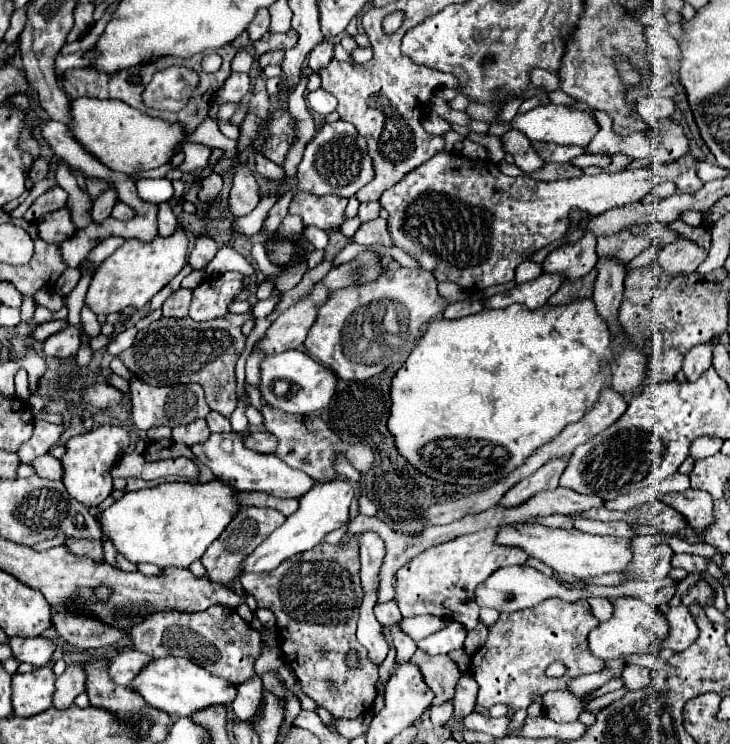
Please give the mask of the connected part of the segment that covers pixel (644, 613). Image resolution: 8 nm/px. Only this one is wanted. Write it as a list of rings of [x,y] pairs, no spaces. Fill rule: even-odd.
[[[622,597],[614,601],[614,613],[608,621],[600,623],[590,635],[588,635],[588,649],[598,659],[604,659],[604,663],[620,659],[626,663],[626,655],[658,655],[662,645],[662,611],[656,607],[650,607],[634,597]]]

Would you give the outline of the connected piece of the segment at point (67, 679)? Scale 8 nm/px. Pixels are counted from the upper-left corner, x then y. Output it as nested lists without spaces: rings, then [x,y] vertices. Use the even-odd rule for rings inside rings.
[[[70,663],[66,671],[56,681],[56,693],[54,693],[54,707],[66,709],[74,703],[74,699],[84,693],[86,683],[86,671],[84,663]]]

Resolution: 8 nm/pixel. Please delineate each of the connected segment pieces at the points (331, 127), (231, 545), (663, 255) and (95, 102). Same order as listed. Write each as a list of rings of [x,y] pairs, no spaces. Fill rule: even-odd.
[[[336,121],[326,123],[322,129],[314,135],[314,139],[306,145],[304,157],[296,171],[296,181],[300,191],[308,191],[314,195],[342,195],[352,197],[358,189],[362,189],[370,179],[374,177],[372,159],[368,157],[366,139],[356,131],[352,123]]]
[[[244,507],[244,509],[240,509],[238,515],[224,529],[224,533],[208,547],[208,551],[200,559],[202,565],[206,567],[208,577],[216,583],[222,583],[222,585],[238,579],[240,575],[236,575],[236,567],[240,567],[240,559],[244,559],[244,555],[250,555],[276,527],[280,527],[284,523],[284,519],[286,517],[280,511],[268,509],[268,507]]]
[[[676,239],[660,251],[656,257],[656,265],[668,273],[668,275],[678,275],[678,273],[692,273],[698,269],[698,265],[708,257],[708,251],[702,249],[696,241],[692,239]]]
[[[80,97],[74,99],[70,105],[72,105],[70,129],[74,137],[104,165],[108,165],[114,171],[122,171],[126,175],[158,169],[170,163],[172,157],[176,155],[176,149],[184,145],[188,139],[184,123],[166,121],[162,117],[150,117],[120,101]]]

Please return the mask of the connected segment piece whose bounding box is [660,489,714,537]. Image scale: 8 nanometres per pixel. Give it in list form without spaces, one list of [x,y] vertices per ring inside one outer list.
[[[686,489],[682,493],[668,493],[660,495],[660,501],[674,507],[680,511],[690,527],[702,537],[702,531],[708,523],[714,521],[712,517],[712,497],[706,491],[696,491],[696,489]]]

